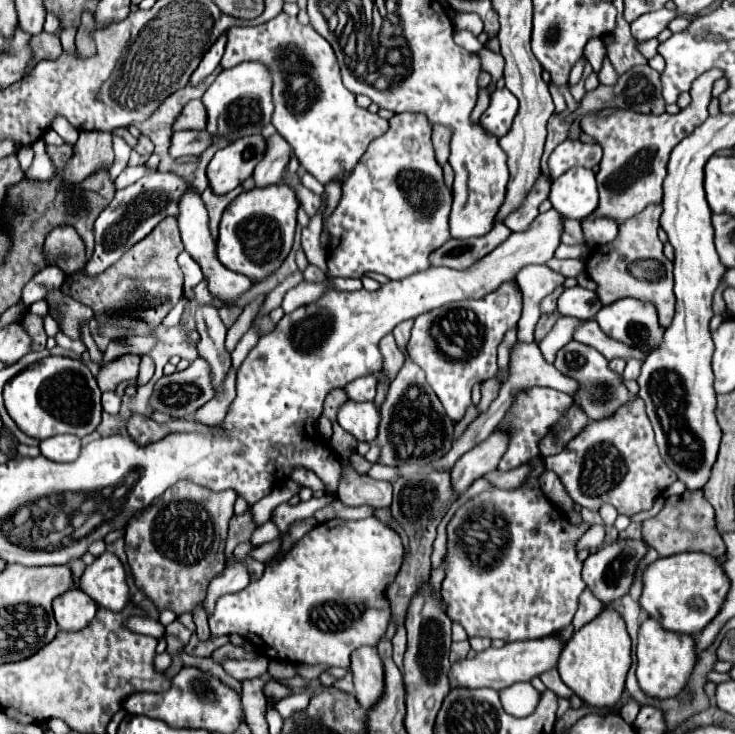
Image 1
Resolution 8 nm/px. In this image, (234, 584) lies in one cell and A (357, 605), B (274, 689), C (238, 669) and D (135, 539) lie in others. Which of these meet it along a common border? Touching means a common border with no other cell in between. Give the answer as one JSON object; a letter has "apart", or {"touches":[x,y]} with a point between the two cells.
{"A":{"touches":[225,594]},"B":"apart","C":"apart","D":{"touches":[209,584]}}

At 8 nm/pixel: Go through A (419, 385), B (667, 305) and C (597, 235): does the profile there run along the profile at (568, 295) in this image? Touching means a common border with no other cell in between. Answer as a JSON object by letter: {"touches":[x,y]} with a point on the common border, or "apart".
{"A":"apart","B":{"touches":[598,298]},"C":"apart"}

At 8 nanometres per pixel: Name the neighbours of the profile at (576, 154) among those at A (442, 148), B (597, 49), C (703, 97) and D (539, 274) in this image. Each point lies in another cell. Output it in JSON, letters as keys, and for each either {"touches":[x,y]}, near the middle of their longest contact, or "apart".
{"A":"apart","B":"apart","C":{"touches":[601,151]},"D":"apart"}

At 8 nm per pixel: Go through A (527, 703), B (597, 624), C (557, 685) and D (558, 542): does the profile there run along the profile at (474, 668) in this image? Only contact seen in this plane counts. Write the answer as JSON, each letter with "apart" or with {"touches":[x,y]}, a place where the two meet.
{"A":{"touches":[513,684]},"B":{"touches":[560,654]},"C":{"touches":[547,670]},"D":{"touches":[531,639]}}

